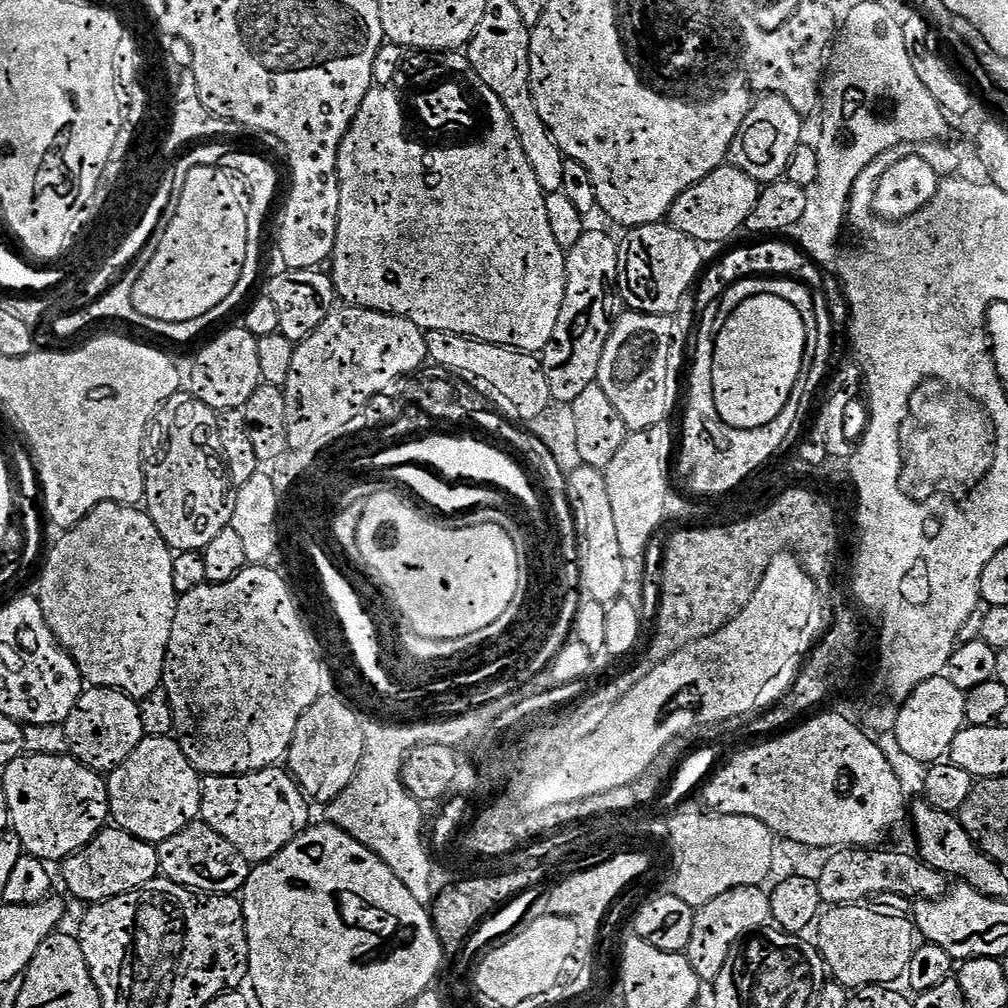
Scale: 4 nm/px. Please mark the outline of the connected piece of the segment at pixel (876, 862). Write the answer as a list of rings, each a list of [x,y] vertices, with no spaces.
[[[888,846],[842,848],[833,851],[818,881],[821,898],[828,906],[859,905],[882,894],[900,895],[905,902],[939,902],[950,891],[949,877],[943,872],[924,863],[919,855],[891,852]]]

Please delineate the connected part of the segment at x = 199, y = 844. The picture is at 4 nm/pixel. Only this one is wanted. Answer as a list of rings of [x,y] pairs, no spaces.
[[[203,822],[187,824],[178,834],[166,838],[157,847],[163,879],[173,880],[183,888],[209,894],[236,894],[243,889],[253,865],[218,830]]]

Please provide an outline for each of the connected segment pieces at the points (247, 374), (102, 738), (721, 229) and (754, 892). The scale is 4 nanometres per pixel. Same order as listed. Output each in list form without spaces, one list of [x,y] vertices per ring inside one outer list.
[[[243,326],[227,328],[203,345],[205,348],[197,354],[192,364],[192,373],[186,376],[187,391],[198,398],[198,402],[206,402],[206,406],[218,414],[235,408],[244,409],[250,396],[262,385],[258,370],[258,339]]]
[[[89,687],[78,698],[74,710],[70,710],[70,718],[66,718],[63,727],[68,743],[68,752],[76,759],[81,760],[86,767],[93,768],[95,772],[101,774],[111,774],[118,766],[122,766],[122,762],[126,762],[126,758],[130,758],[130,754],[134,754],[136,747],[145,738],[139,703],[116,688]]]
[[[721,166],[706,174],[702,182],[686,189],[670,206],[666,220],[701,246],[720,244],[723,240],[730,239],[739,228],[745,227],[750,210],[754,210],[761,191],[761,185],[748,174],[742,174],[731,166]]]
[[[760,886],[732,888],[695,909],[693,933],[690,934],[686,955],[690,966],[694,966],[694,974],[698,974],[701,981],[715,982],[733,948],[745,938],[759,933],[772,920],[771,898],[764,890]]]

